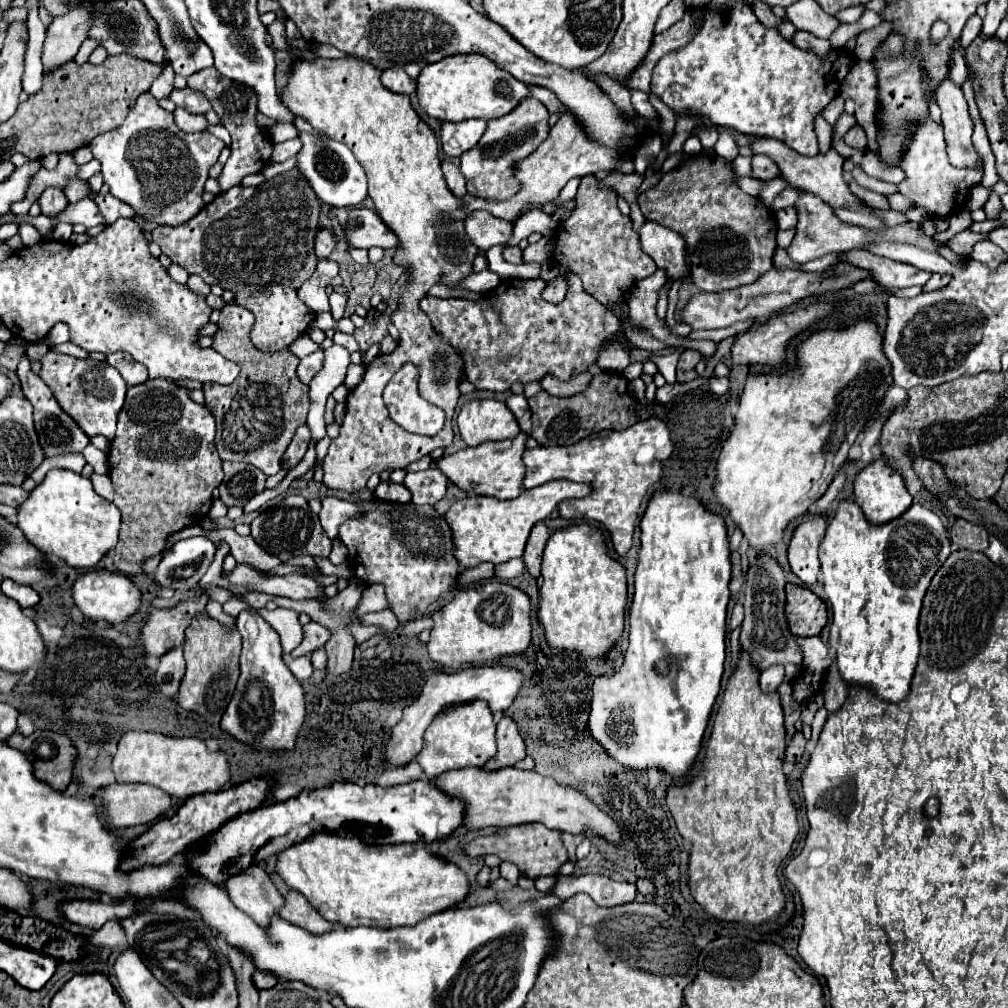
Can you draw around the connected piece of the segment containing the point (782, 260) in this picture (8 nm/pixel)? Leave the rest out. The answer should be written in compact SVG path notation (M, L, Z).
M784 249L776 250L773 257L773 264L775 264L777 268L791 268L791 270L799 270L799 266L801 266L801 264L797 264L797 262L791 262L791 259Z

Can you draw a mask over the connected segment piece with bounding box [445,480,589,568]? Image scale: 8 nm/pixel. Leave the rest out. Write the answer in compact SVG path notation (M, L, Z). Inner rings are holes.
M555 480L547 482L545 486L525 490L521 496L513 500L499 500L473 494L453 502L445 514L445 520L453 530L455 554L459 564L463 568L473 568L481 562L503 564L511 558L523 556L527 536L535 522L547 518L555 510L555 506L559 506L559 502L567 498L583 498L585 494L589 494L589 486L581 486L579 482L569 480Z

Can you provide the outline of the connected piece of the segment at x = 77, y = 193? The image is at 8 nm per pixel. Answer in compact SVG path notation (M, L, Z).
M78 178L70 179L67 186L64 188L64 193L69 203L74 204L79 200L88 197L90 186L87 182Z

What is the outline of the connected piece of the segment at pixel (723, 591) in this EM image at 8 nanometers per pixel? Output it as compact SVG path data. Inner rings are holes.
M667 490L657 492L641 520L641 552L639 552L639 564L635 572L635 596L631 604L631 632L629 632L629 648L625 652L625 660L619 668L619 672L605 674L601 678L595 678L593 682L593 696L591 696L591 710L589 710L589 734L591 738L603 746L603 750L615 758L615 762L647 772L651 768L657 768L671 778L683 778L693 768L697 754L701 750L701 740L715 704L715 698L719 694L719 684L723 676L723 664L725 664L725 618L727 618L727 604L729 604L729 578L731 578L731 562L729 562L729 542L727 542L727 530L719 516L713 516L703 508L703 504L695 498L683 498L683 496L671 496Z

